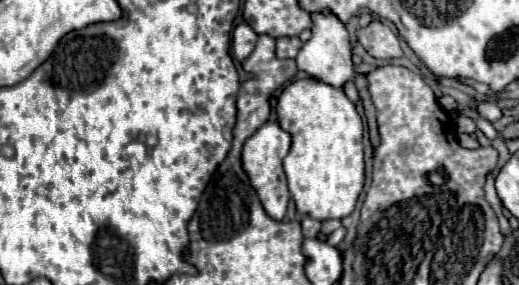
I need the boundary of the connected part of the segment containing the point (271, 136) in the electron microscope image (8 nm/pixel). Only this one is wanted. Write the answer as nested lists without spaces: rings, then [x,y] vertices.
[[[266,122],[260,130],[256,130],[256,134],[252,138],[248,138],[248,142],[244,144],[244,150],[242,150],[244,170],[248,170],[248,176],[252,178],[252,186],[256,186],[256,192],[260,194],[260,202],[262,202],[264,210],[268,212],[270,218],[276,218],[276,220],[284,218],[286,206],[290,200],[286,174],[282,168],[282,160],[290,152],[290,144],[292,144],[290,134],[286,130],[282,130],[278,126],[278,122]]]

